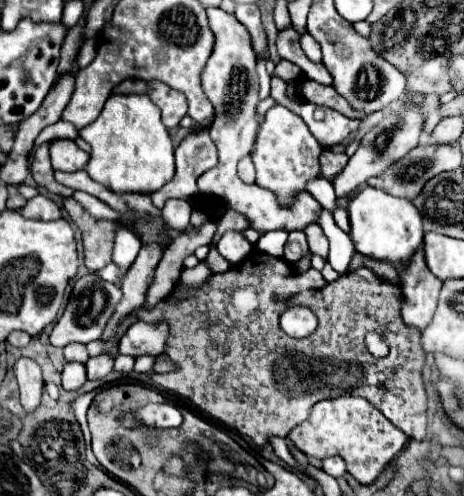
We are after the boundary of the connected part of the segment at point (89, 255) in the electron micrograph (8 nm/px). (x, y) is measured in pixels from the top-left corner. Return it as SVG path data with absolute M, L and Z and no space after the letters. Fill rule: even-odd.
M73 198L63 200L63 210L71 216L83 236L83 260L89 270L101 270L105 264L111 262L111 248L113 248L113 232L115 224L109 220L95 220L81 204Z

